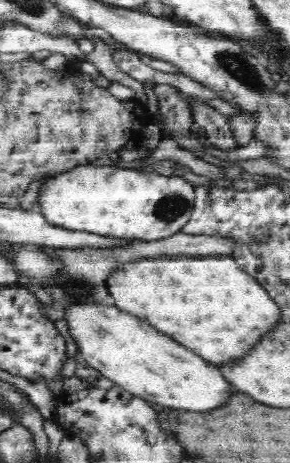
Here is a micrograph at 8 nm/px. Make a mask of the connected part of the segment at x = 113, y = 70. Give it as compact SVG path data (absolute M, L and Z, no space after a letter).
M94 47L93 51L86 54L83 60L94 64L100 70L100 74L105 76L109 81L113 83L119 82L134 89L136 92L134 101L145 106L147 104L147 97L143 83L119 71L119 67L115 64L113 55L114 53L111 53L110 47Z

